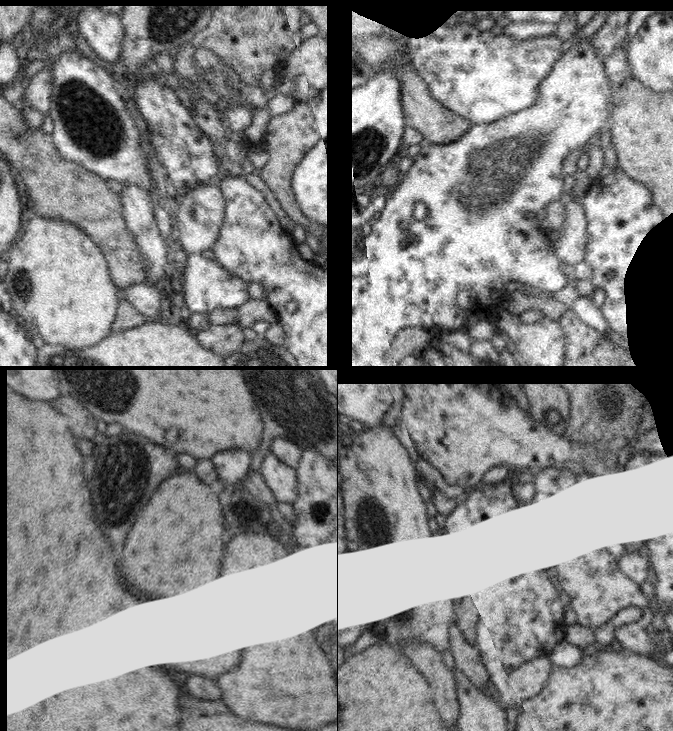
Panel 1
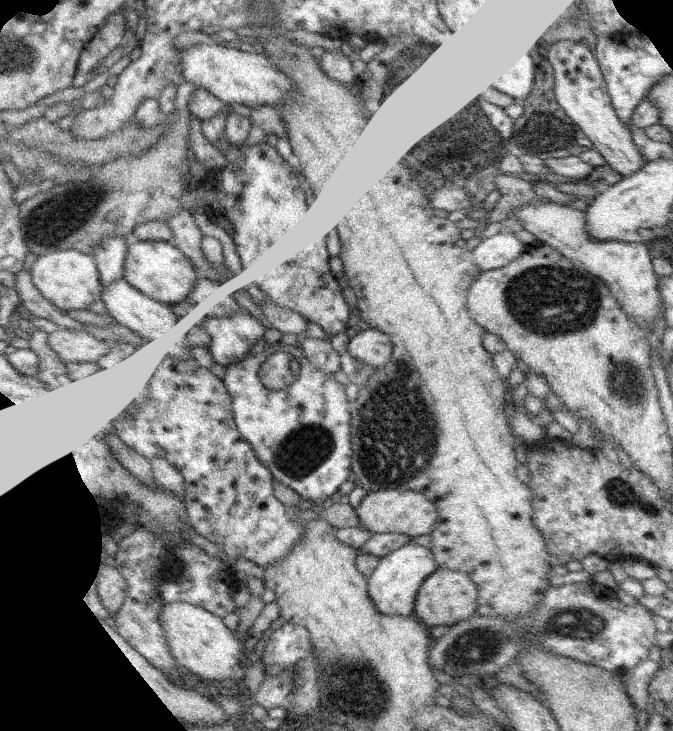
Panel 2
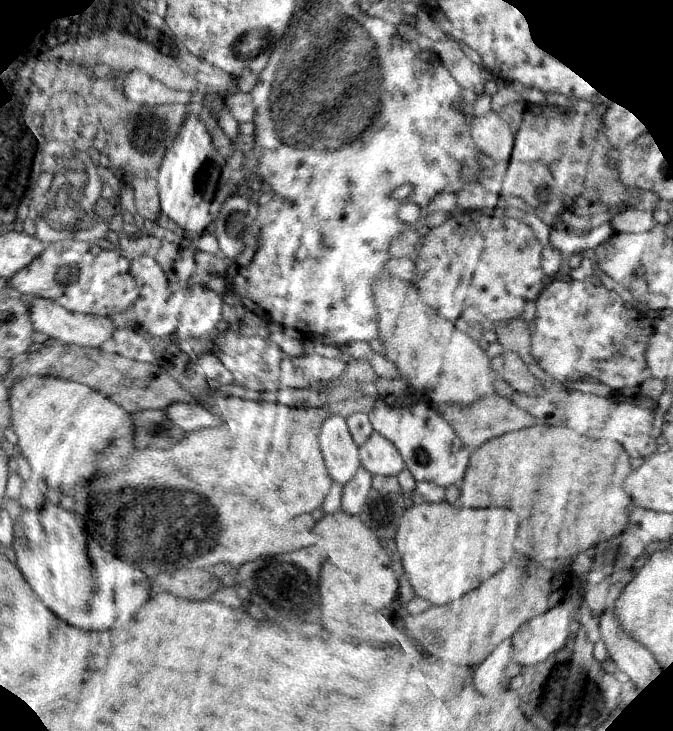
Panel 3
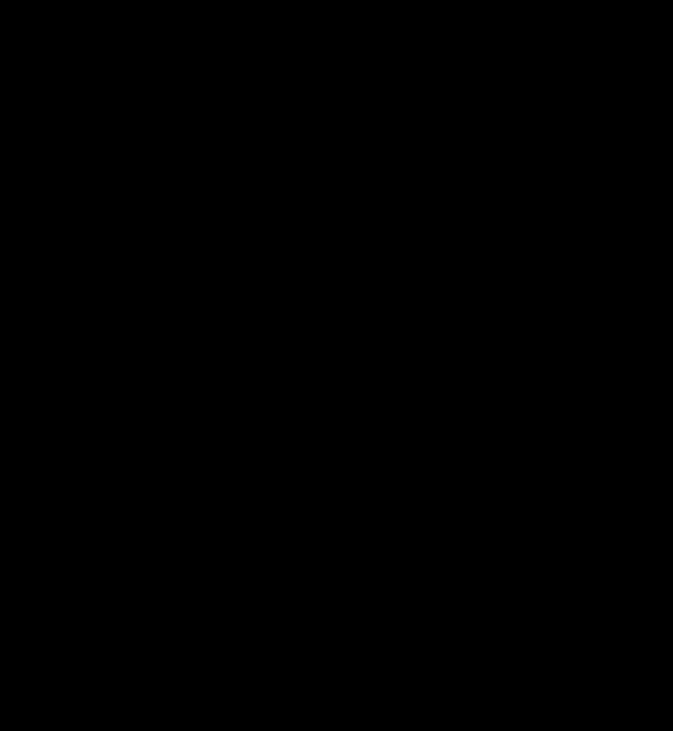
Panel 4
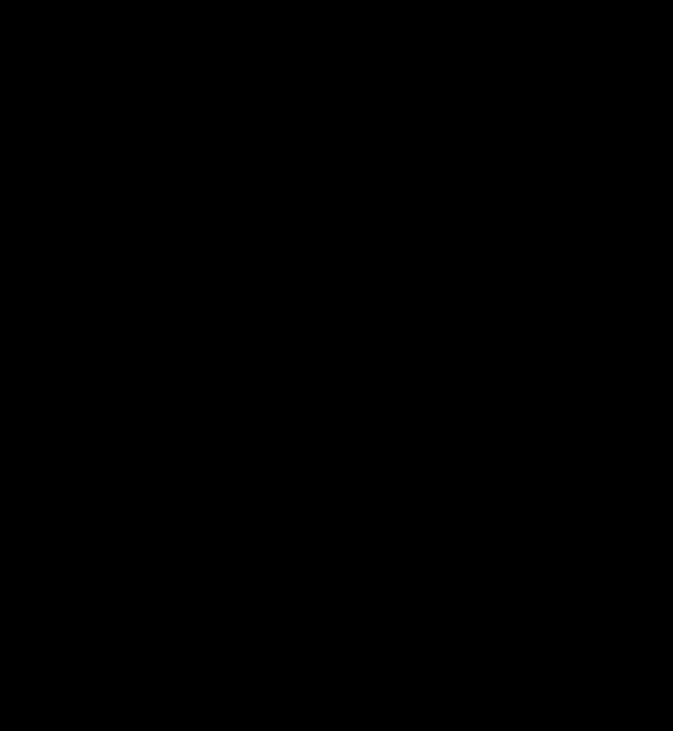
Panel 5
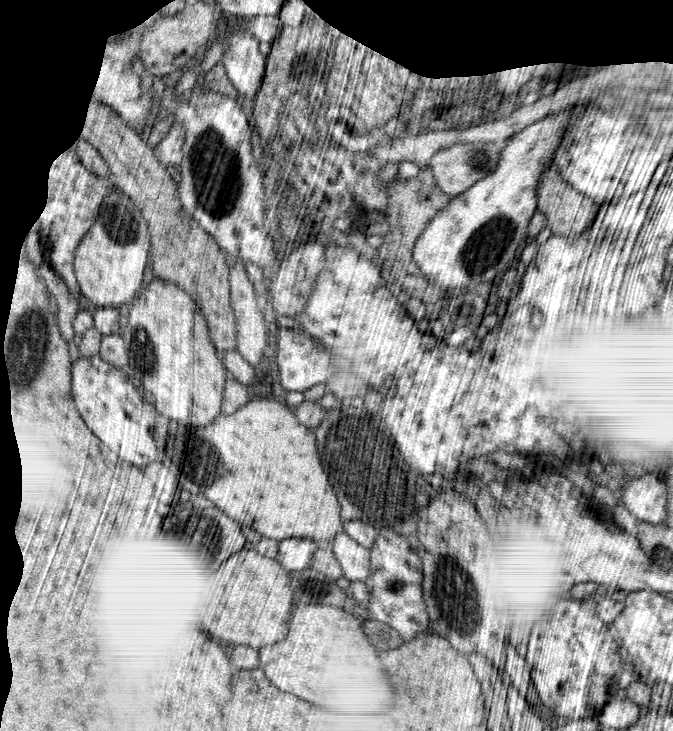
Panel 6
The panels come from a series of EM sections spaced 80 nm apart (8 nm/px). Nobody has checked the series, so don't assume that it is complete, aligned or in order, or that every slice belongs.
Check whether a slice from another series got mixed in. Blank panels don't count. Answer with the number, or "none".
2

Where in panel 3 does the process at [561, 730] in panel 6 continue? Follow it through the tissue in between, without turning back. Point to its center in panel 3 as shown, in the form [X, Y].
[664, 355]

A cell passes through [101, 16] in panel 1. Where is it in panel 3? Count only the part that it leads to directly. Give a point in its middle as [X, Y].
[9, 253]

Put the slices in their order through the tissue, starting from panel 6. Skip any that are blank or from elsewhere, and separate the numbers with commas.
6, 1, 3

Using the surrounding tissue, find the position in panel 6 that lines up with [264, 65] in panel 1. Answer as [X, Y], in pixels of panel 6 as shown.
[384, 126]

